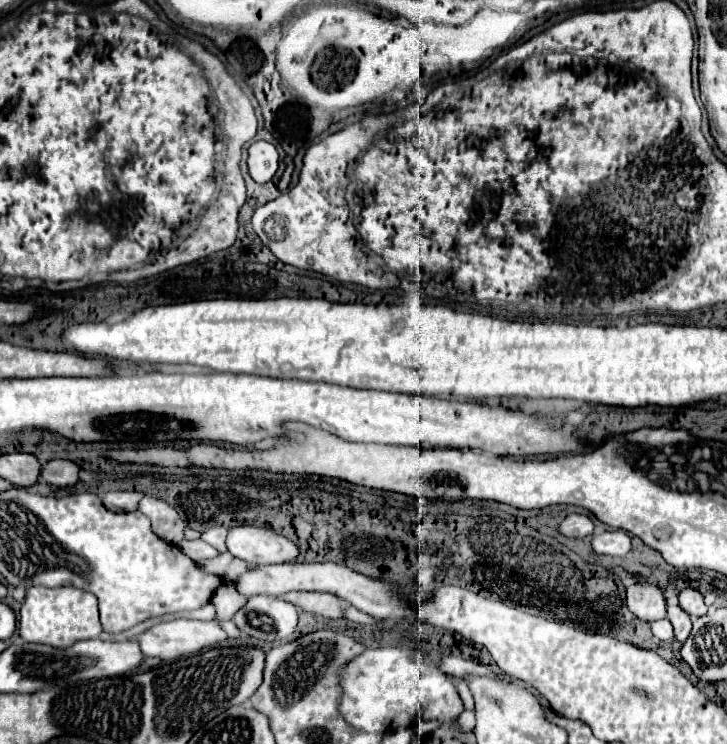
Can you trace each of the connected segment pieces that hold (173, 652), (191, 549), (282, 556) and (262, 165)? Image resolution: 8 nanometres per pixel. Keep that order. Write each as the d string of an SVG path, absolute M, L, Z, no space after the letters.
M177 618L177 620L169 620L169 622L161 622L161 624L155 624L151 626L149 630L129 638L133 642L139 644L141 652L145 656L157 656L165 662L173 662L177 658L187 658L187 656L193 656L193 654L199 654L207 648L211 648L213 644L219 644L227 638L227 634L219 628L219 624L215 620L209 620L209 622L203 622L203 620L187 620L187 618Z
M201 538L197 540L181 540L181 544L177 544L181 548L181 552L185 552L189 558L193 558L195 562L201 558L215 558L217 550L213 546L209 546L207 542L203 542Z
M237 526L229 530L227 550L249 564L279 564L297 558L297 546L269 528Z
M259 140L249 146L249 174L255 182L263 184L273 178L279 166L279 152L271 142Z

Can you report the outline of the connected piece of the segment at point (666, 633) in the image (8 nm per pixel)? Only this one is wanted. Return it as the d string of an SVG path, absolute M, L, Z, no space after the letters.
M663 618L663 620L659 620L659 622L653 622L651 624L651 630L653 630L653 634L659 638L659 640L673 640L675 636L673 636L673 626L671 626L671 622L667 620L667 618Z

